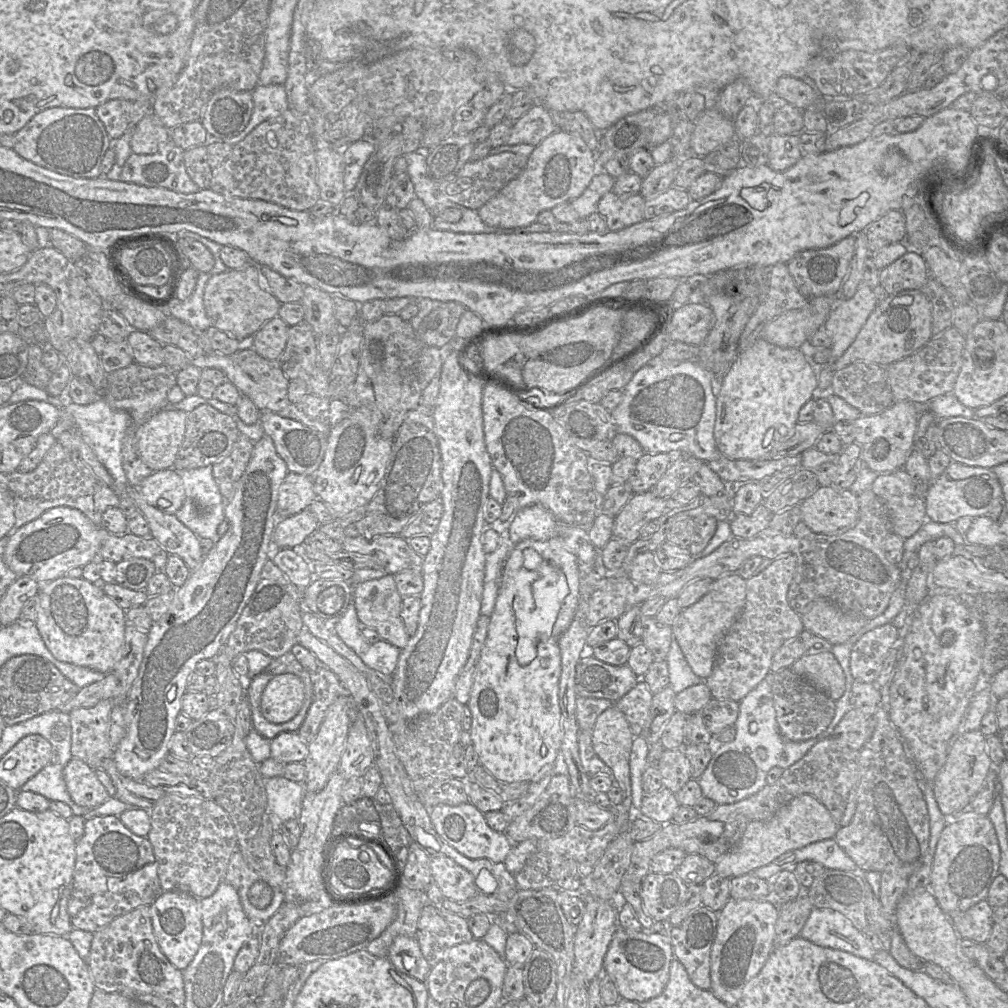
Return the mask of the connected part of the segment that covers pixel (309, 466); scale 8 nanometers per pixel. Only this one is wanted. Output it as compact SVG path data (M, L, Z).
M260 411L260 424L274 443L276 452L285 461L288 470L313 476L320 466L327 447L327 435L303 423L282 417L271 411Z

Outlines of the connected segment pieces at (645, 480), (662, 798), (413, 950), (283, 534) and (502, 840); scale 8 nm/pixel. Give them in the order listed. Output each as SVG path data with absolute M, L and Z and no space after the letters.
M644 453L637 460L634 474L628 479L633 493L638 494L652 489L672 462L668 453Z
M663 787L653 795L646 795L642 800L639 814L660 824L667 824L673 820L680 803L676 794Z
M395 937L389 948L388 958L397 971L426 983L431 966L422 955L416 937Z
M303 510L277 522L272 542L275 550L293 548L305 542L320 526L314 515Z
M471 803L459 806L437 805L429 811L431 822L441 838L469 859L488 859L504 863L514 844L506 833L491 829L482 813Z

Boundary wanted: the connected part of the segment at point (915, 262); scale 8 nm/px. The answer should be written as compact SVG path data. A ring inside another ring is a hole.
M908 246L908 251L879 271L879 283L887 294L920 289L929 278L924 258Z

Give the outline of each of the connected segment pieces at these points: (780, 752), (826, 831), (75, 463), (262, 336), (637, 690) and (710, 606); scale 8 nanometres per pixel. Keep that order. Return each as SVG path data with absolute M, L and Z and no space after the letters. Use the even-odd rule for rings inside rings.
M769 672L739 702L739 715L734 724L735 739L724 744L714 744L713 756L706 770L698 779L704 797L712 799L717 805L735 803L760 791L767 784L766 776L771 768L786 769L799 761L816 743L832 735L837 724L852 707L852 691L845 689L844 694L835 701L835 715L824 732L808 740L790 741L781 735L777 723L772 694L773 681L774 673ZM751 722L756 722L759 726L755 734L751 734L749 731Z
M801 794L782 806L771 819L749 822L739 842L715 863L715 873L726 878L751 873L790 850L834 838L839 826L816 797Z
M55 442L41 463L31 472L18 470L7 474L8 487L14 500L15 527L37 519L47 510L66 506L80 510L96 526L101 526L103 513L119 506L120 497L107 486L76 454Z
M276 315L253 335L252 349L265 359L277 360L286 347L288 329L288 324Z
M639 679L637 684L614 704L625 715L634 737L642 733L653 695L648 685Z
M737 573L726 574L714 580L709 592L695 604L683 609L672 624L674 639L692 671L702 680L711 675L718 647L742 614L745 601L746 580Z

